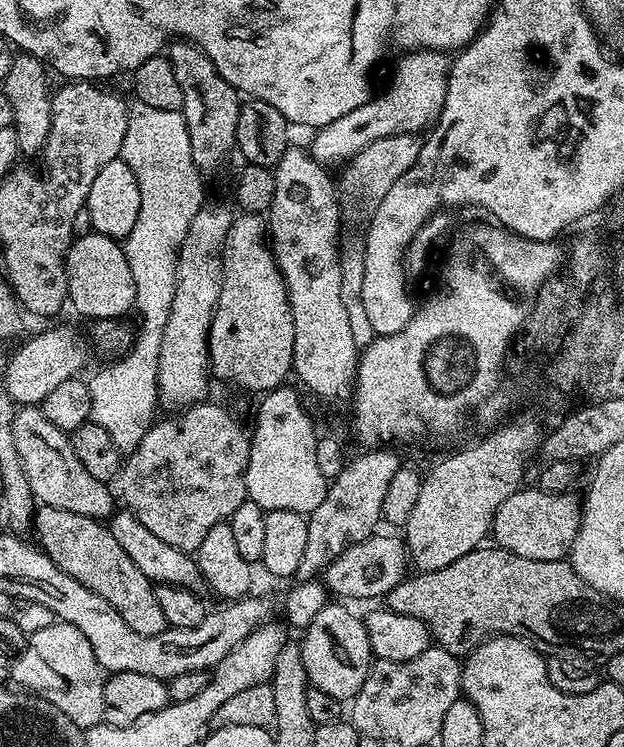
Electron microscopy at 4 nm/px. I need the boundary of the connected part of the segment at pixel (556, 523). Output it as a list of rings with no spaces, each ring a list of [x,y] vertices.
[[[529,486],[521,487],[519,492],[515,492],[514,494],[510,494],[510,498],[506,498],[506,502],[502,502],[502,506],[498,506],[498,510],[496,511],[496,516],[492,520],[492,530],[491,535],[496,536],[495,543],[499,545],[499,547],[505,548],[506,550],[510,550],[514,554],[518,554],[522,558],[534,558],[535,560],[563,560],[565,557],[571,553],[572,547],[574,546],[574,538],[578,534],[578,530],[580,529],[580,518],[582,515],[582,500],[578,495],[575,496],[575,491],[569,490],[567,492],[544,492],[538,486],[532,486],[532,488],[528,488]]]

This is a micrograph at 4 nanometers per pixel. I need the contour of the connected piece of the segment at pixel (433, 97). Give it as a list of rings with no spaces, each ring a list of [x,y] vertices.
[[[413,49],[403,56],[405,57],[396,66],[388,92],[380,97],[371,97],[362,106],[350,110],[313,133],[314,138],[309,142],[308,149],[321,165],[343,165],[378,138],[394,134],[418,134],[439,120],[448,89],[449,57],[443,52],[428,49]]]

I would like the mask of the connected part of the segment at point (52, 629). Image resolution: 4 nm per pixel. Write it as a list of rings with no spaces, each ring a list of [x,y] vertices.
[[[51,622],[27,637],[24,648],[12,662],[11,683],[58,706],[81,730],[104,719],[105,673],[90,650],[86,637],[69,624]]]

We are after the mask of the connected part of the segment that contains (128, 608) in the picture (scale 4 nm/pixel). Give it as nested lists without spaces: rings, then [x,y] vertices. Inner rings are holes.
[[[40,504],[34,513],[35,543],[41,552],[45,552],[52,561],[70,578],[82,582],[94,594],[106,598],[118,614],[130,626],[130,630],[138,630],[138,634],[153,636],[163,632],[166,625],[162,618],[162,606],[158,606],[158,598],[152,581],[130,562],[130,557],[118,546],[114,534],[110,534],[107,523],[92,516],[74,514],[70,510],[58,510],[54,506]]]

